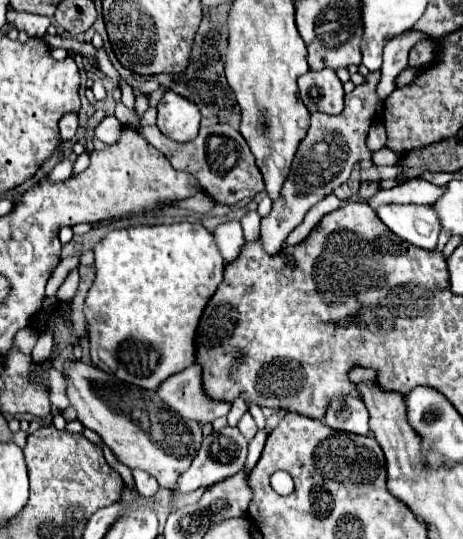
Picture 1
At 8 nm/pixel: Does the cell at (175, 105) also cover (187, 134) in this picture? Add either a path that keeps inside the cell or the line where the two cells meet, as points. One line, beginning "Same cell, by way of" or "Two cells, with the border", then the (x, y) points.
Same cell, by way of (191, 123)

